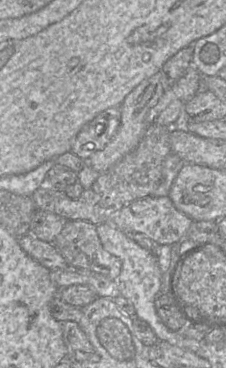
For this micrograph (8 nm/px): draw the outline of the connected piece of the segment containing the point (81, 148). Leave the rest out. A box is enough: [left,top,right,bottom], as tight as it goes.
[71,107,120,160]

